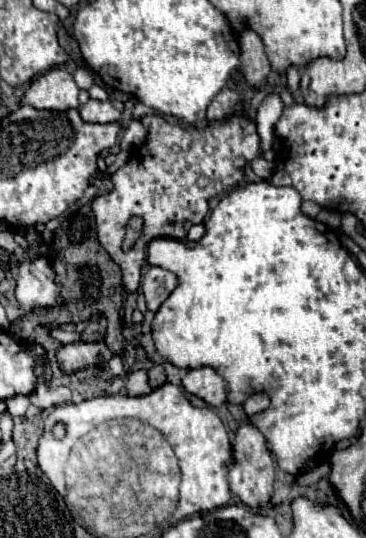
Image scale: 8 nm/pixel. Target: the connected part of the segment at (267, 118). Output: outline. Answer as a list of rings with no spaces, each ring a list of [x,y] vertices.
[[[277,92],[269,94],[257,110],[257,132],[261,136],[263,158],[267,158],[267,160],[273,160],[271,138],[273,138],[273,126],[281,118],[281,112],[283,112],[283,100]]]

